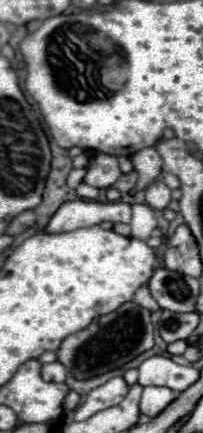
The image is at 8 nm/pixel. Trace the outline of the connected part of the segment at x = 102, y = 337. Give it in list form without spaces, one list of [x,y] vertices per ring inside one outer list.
[[[126,303],[118,311],[94,319],[86,329],[66,337],[56,355],[58,361],[66,365],[66,369],[76,379],[90,379],[126,365],[128,361],[132,361],[134,357],[152,347],[154,347],[154,327],[150,321],[150,311],[134,303]]]

